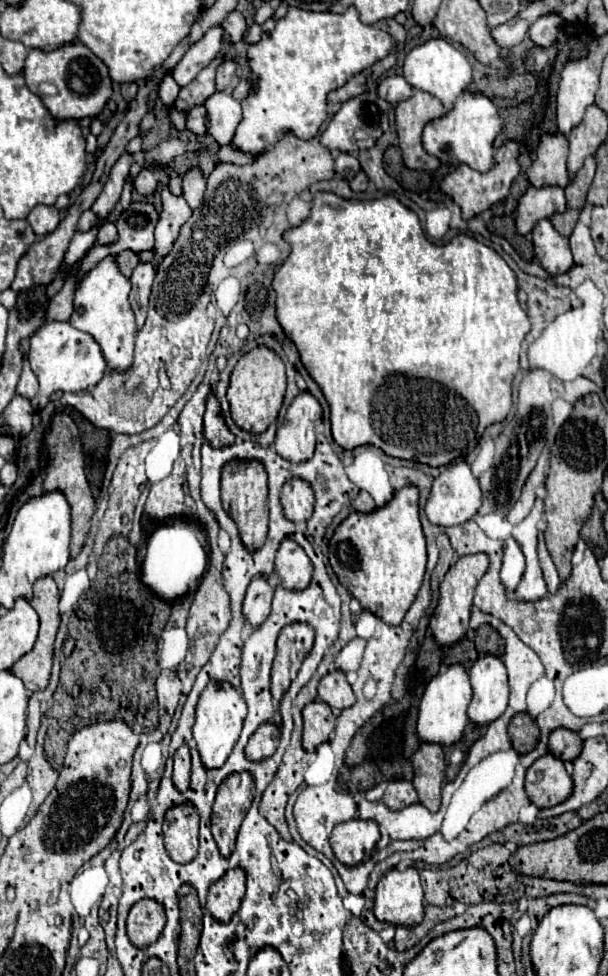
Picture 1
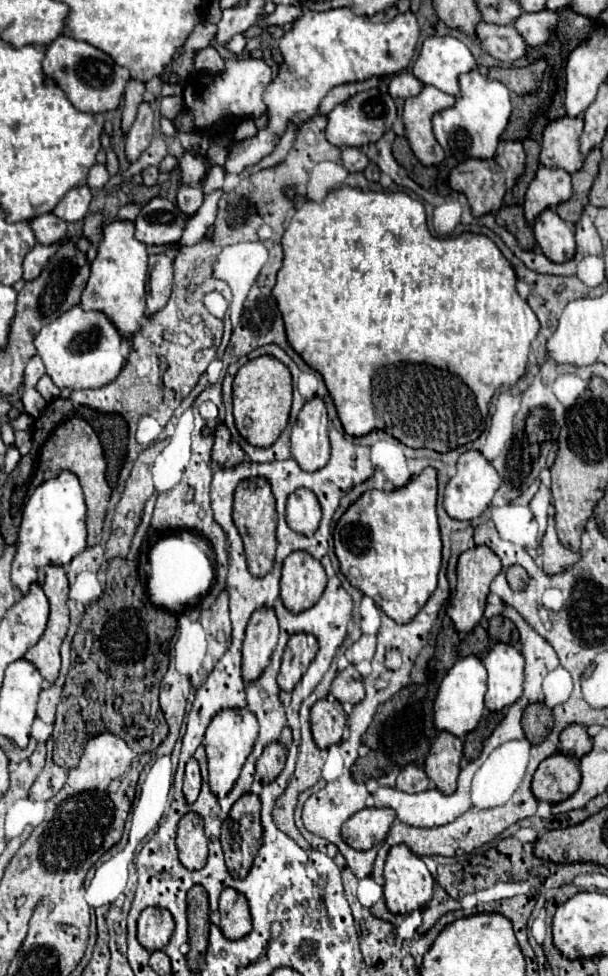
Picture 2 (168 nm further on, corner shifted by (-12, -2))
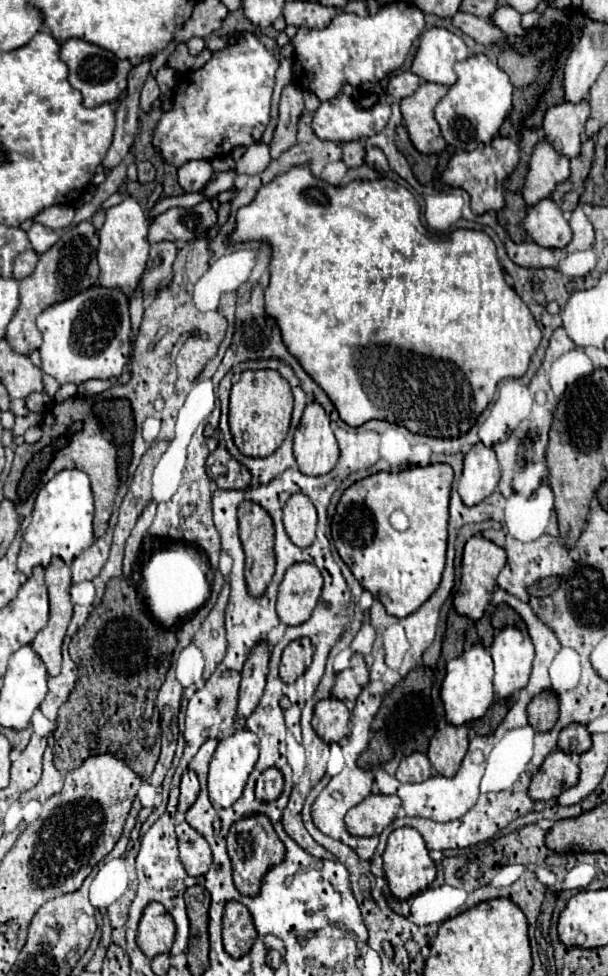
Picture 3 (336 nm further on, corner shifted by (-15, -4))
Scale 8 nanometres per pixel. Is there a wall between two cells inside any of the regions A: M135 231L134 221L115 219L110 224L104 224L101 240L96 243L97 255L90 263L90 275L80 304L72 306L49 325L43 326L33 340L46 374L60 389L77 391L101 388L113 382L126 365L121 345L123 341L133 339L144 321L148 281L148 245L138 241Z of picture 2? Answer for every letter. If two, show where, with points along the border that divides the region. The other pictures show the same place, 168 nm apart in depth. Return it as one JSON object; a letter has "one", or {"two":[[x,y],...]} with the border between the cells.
{"A":{"two":[[80,303],[84,309],[102,311],[118,329],[123,340]]}}

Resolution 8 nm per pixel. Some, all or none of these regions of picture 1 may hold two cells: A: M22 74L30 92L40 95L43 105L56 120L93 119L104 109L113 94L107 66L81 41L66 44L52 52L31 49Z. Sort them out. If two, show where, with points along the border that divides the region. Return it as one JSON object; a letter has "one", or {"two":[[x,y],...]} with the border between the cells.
{"A":"one"}

